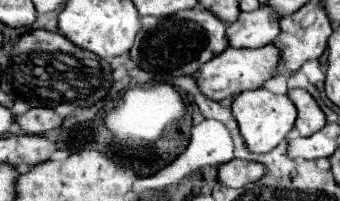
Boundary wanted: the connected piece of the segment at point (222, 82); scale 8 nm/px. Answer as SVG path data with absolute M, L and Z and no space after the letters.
M267 44L261 48L227 48L209 64L203 64L199 70L201 76L197 76L197 84L201 92L213 100L221 100L227 96L237 96L243 90L253 90L265 86L267 80L277 76L277 68L281 62L281 52L277 52L275 44Z

